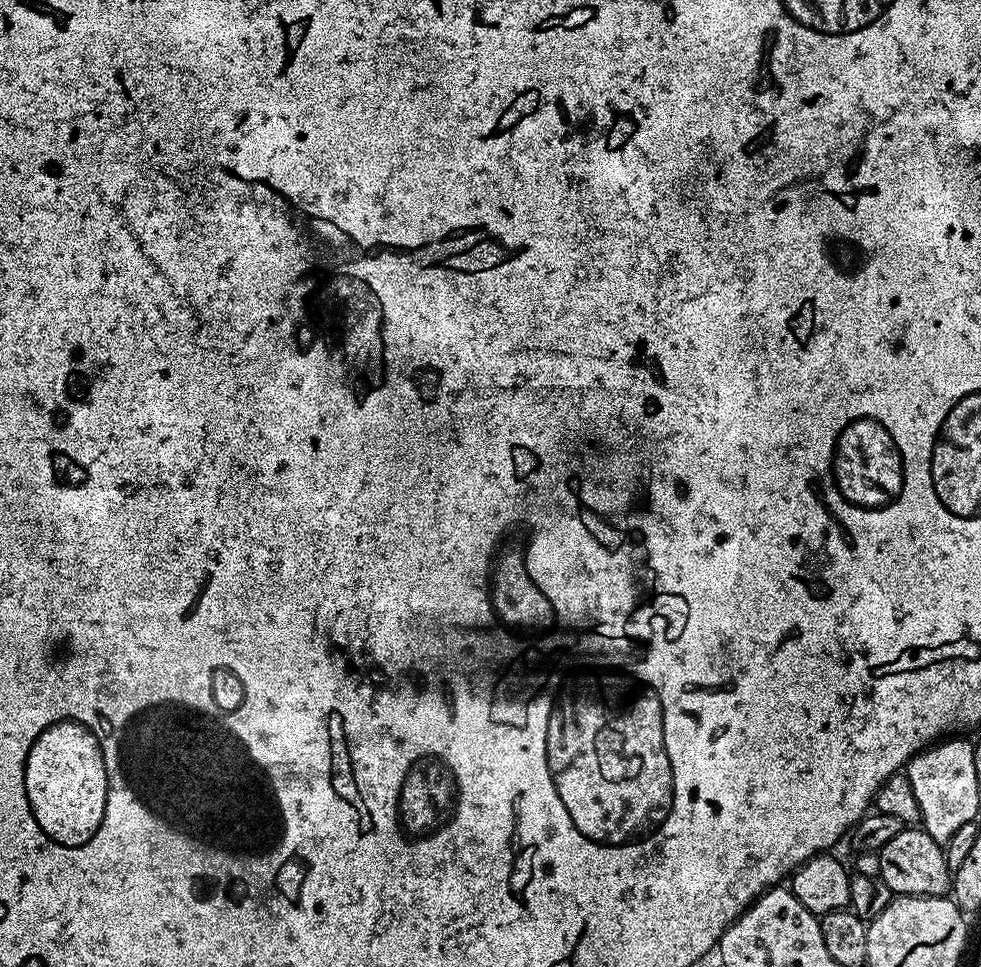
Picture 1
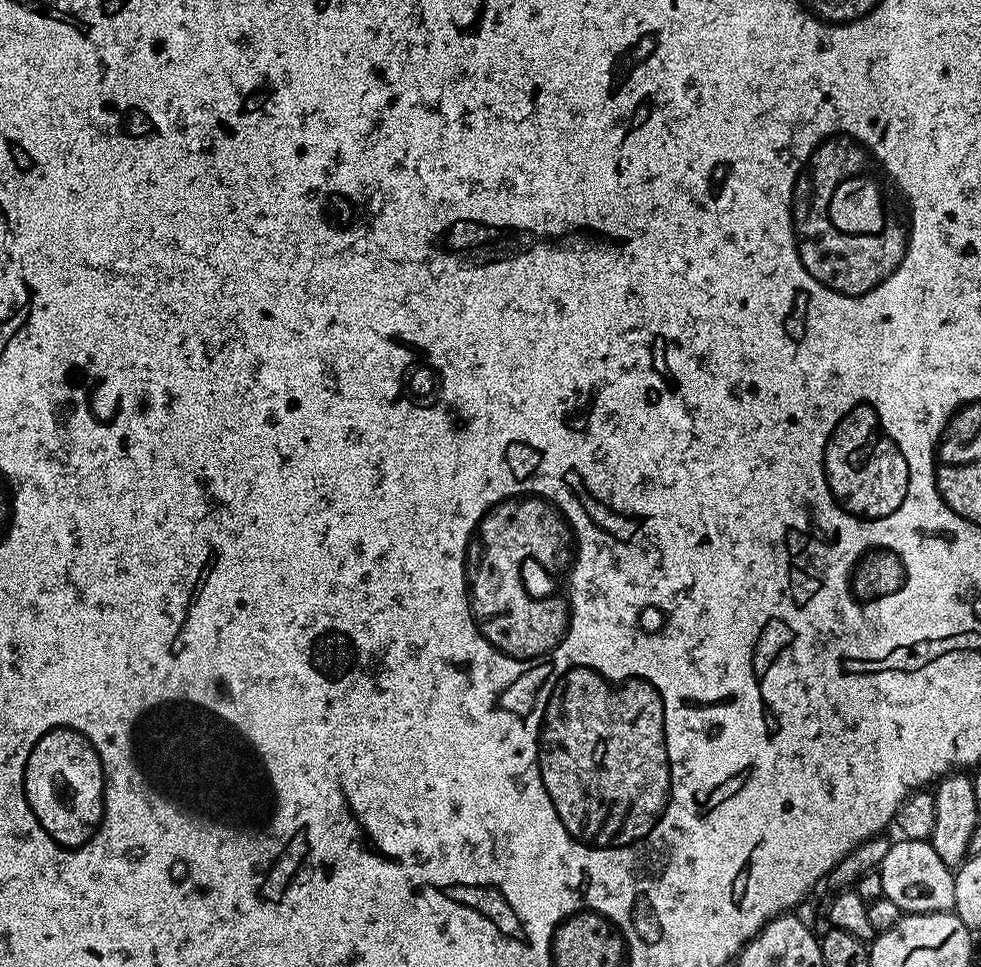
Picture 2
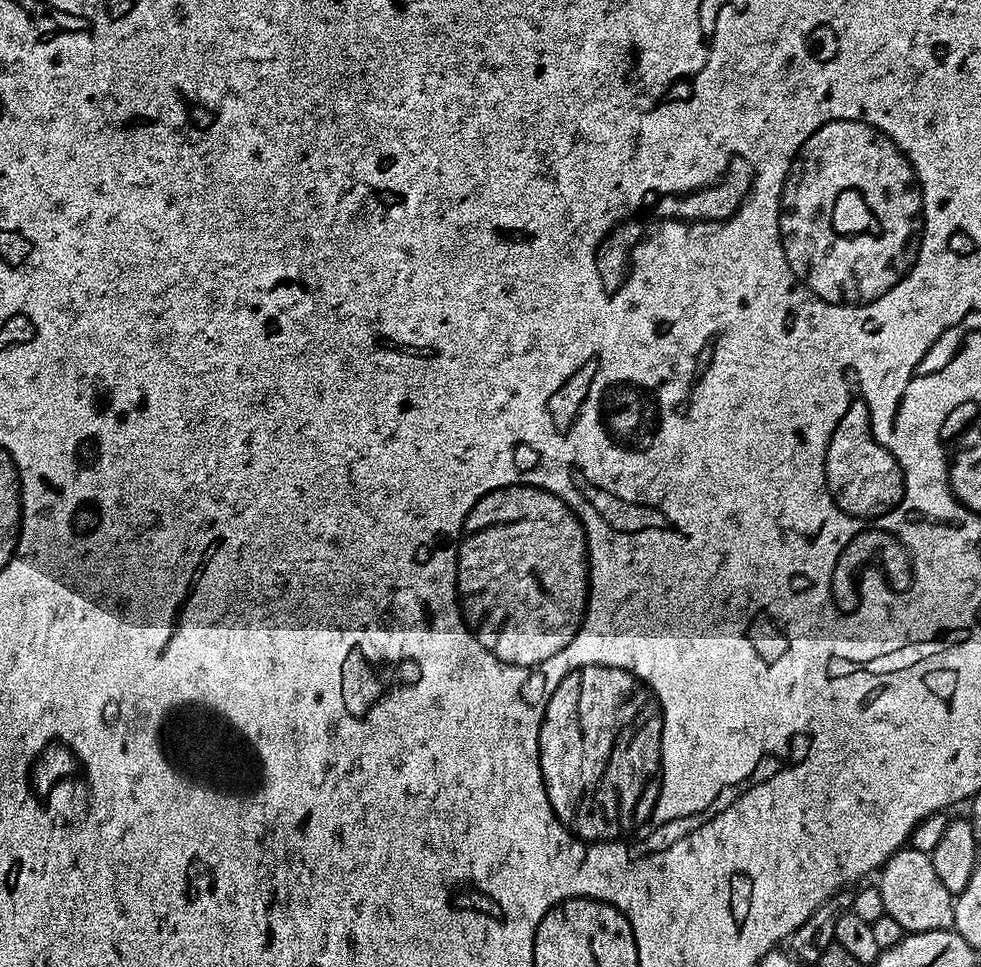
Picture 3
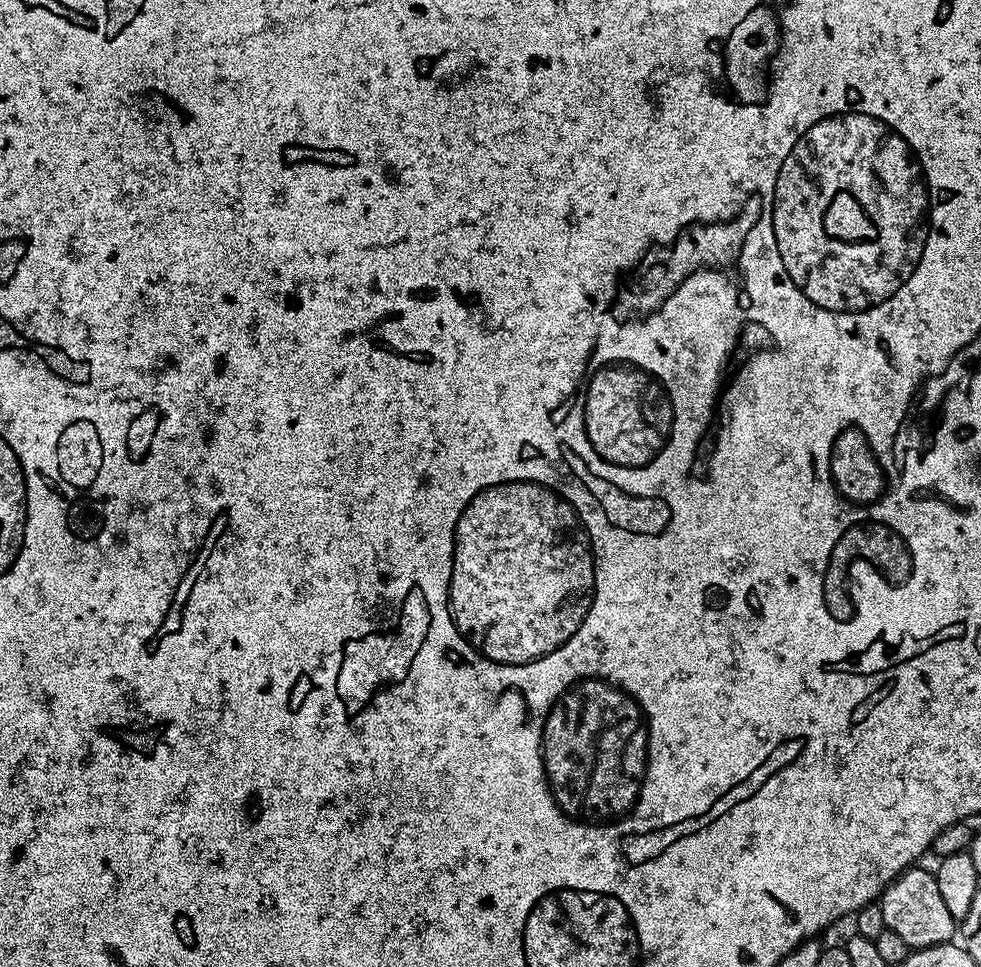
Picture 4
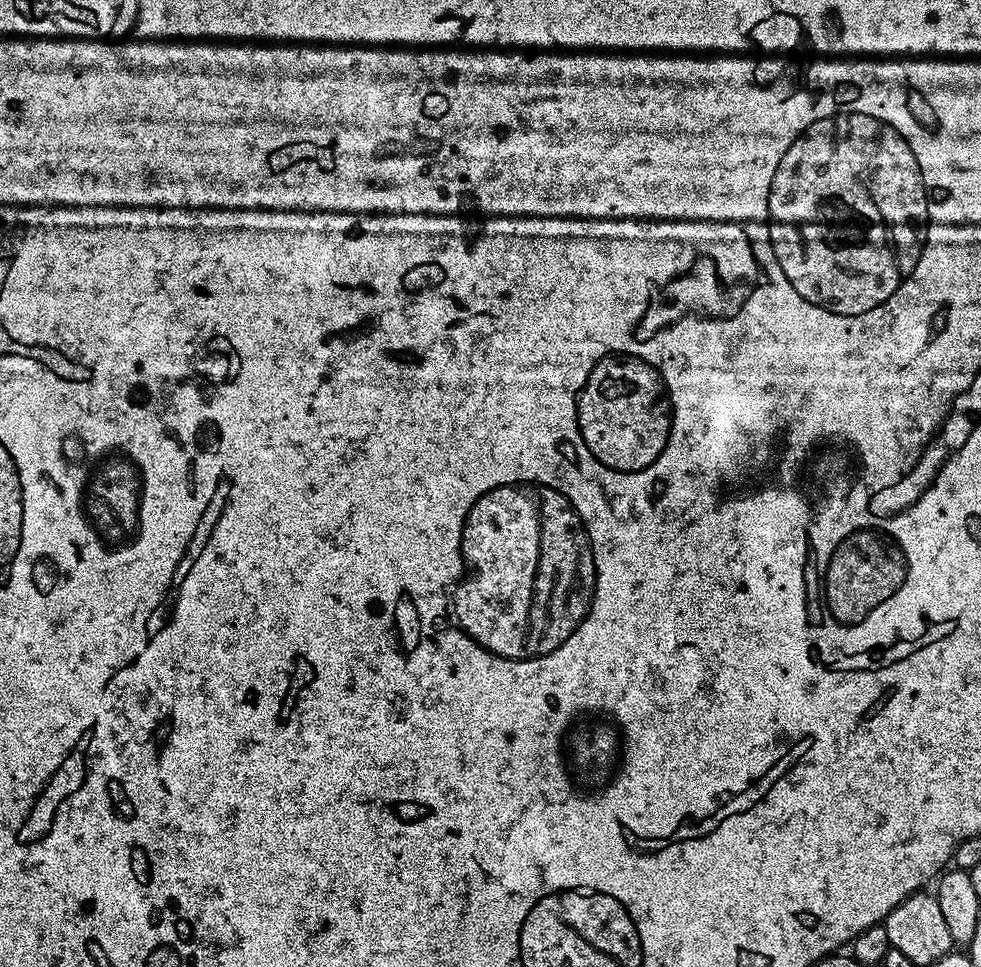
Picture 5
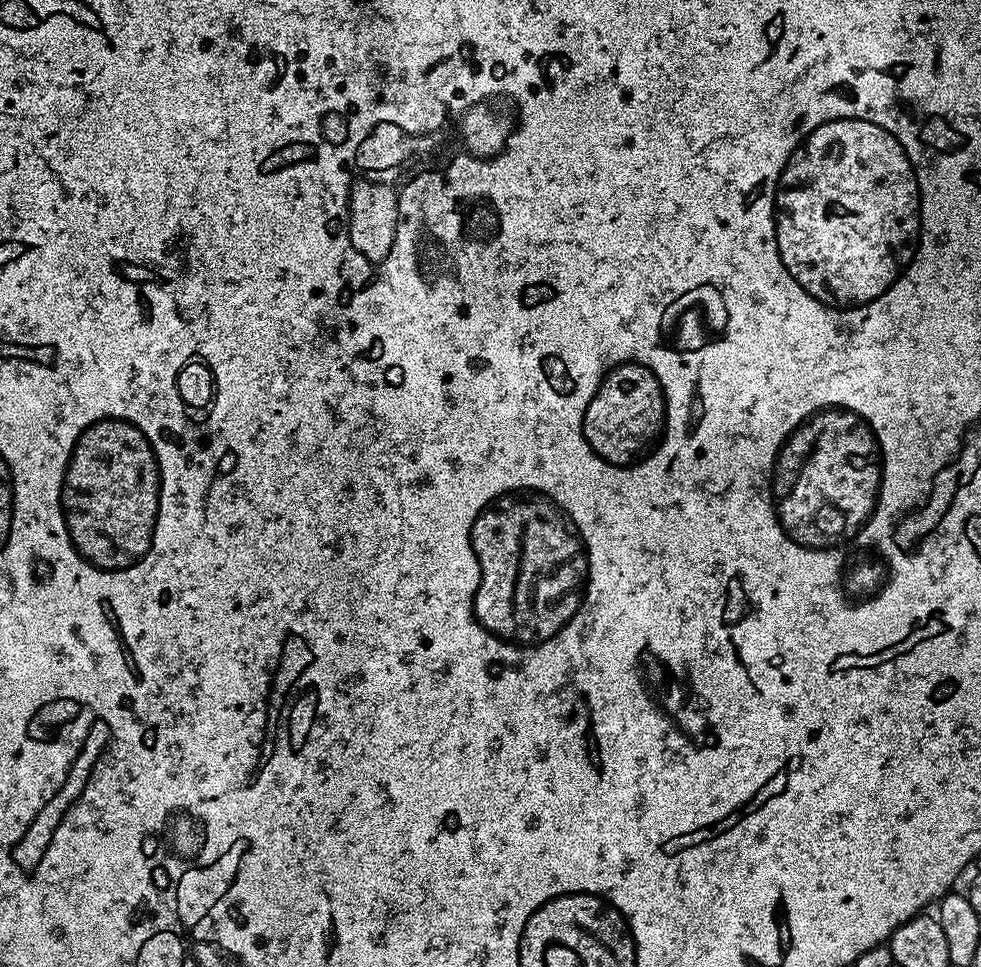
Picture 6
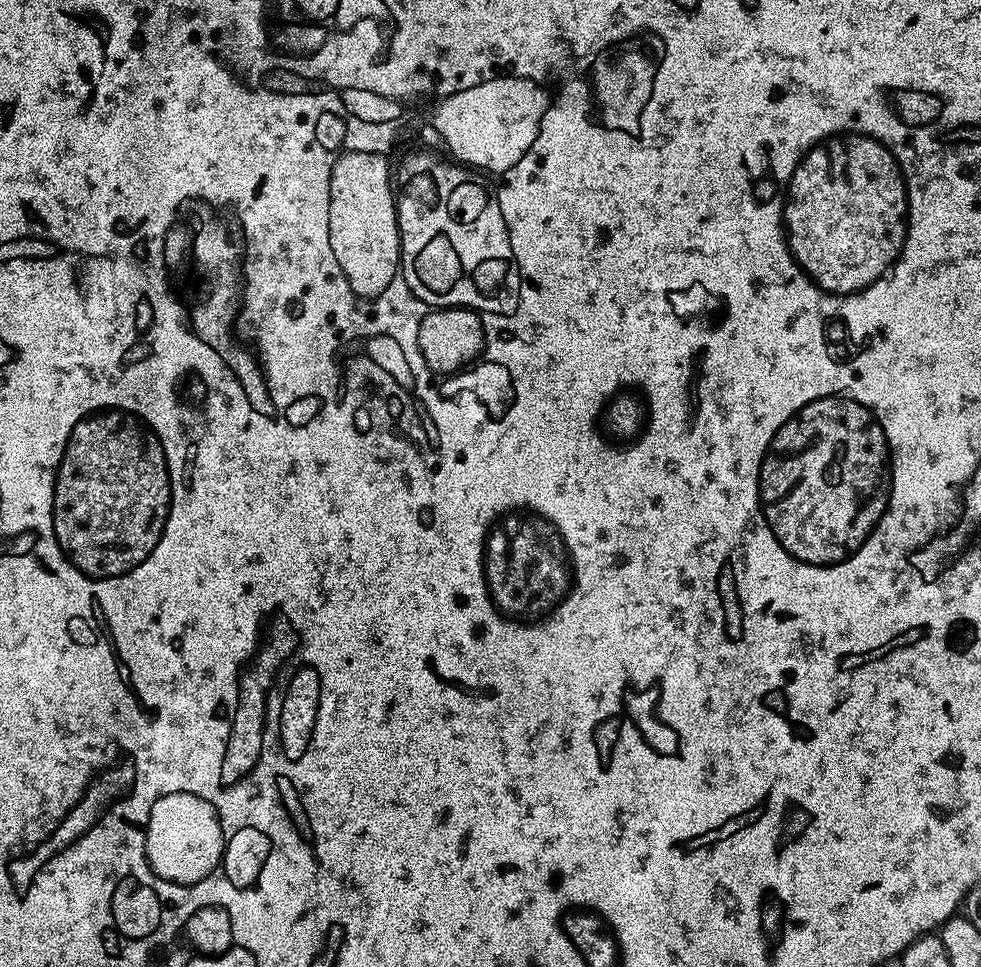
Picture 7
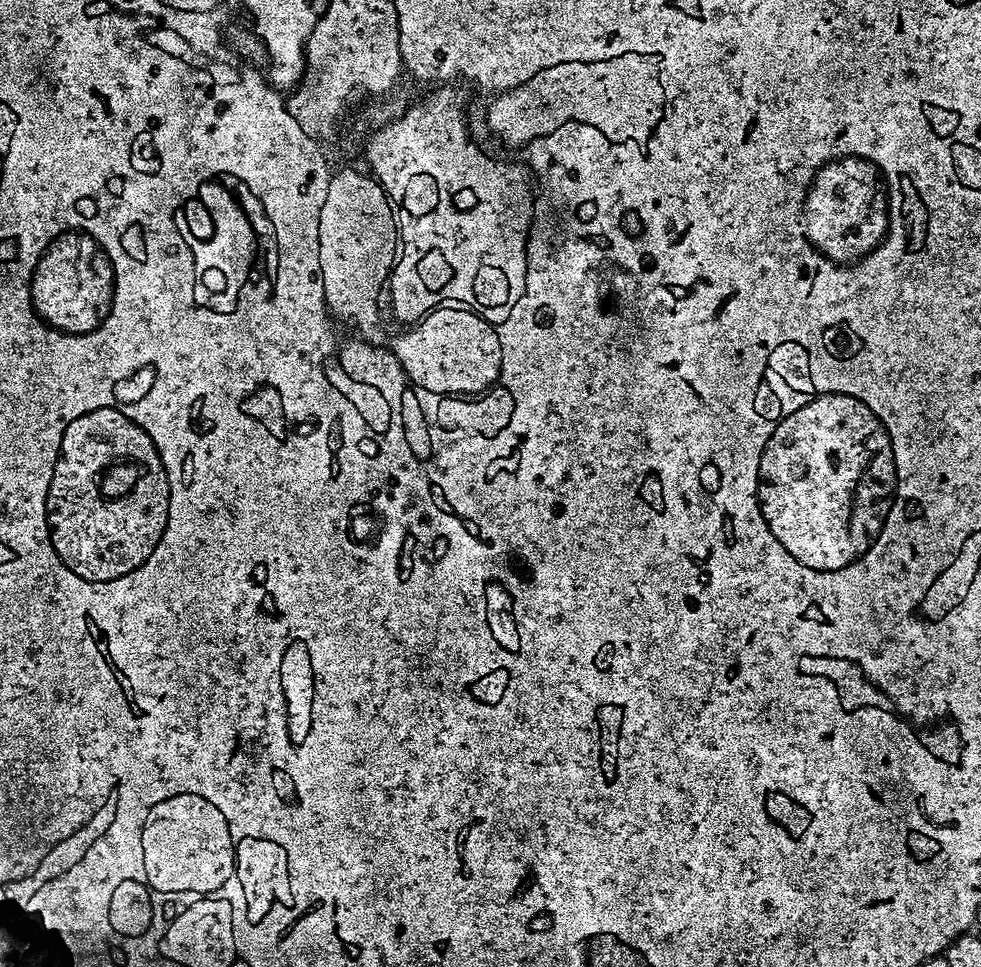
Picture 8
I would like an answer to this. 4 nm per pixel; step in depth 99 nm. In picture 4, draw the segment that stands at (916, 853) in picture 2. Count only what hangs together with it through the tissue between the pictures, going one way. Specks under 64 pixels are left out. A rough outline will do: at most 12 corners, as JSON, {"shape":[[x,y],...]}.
{"shape":[[913,866],[878,901],[911,951],[951,943],[958,922],[935,875]]}

